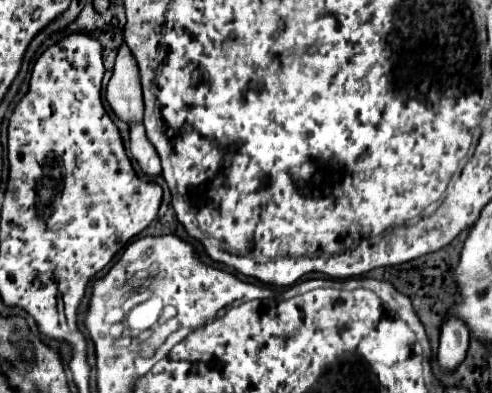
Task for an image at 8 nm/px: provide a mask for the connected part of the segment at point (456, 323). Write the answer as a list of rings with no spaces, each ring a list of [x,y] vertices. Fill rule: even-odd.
[[[445,320],[441,326],[441,344],[437,352],[439,366],[445,370],[453,370],[465,358],[469,346],[469,330],[461,320]]]

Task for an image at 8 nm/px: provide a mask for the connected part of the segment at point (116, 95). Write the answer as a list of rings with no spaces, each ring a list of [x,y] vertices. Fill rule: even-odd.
[[[125,42],[117,50],[105,96],[113,112],[125,122],[143,120],[143,96],[137,62],[133,62],[133,54],[129,52],[129,48],[125,48]]]

